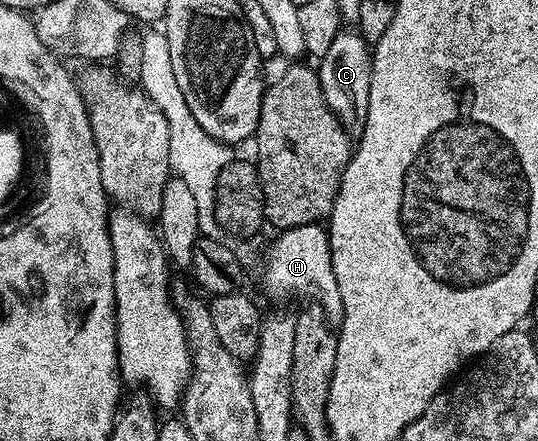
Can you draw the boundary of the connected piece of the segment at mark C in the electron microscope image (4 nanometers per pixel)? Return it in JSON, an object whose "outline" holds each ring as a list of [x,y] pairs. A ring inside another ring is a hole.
{"outline":[[[340,30],[329,45],[329,53],[318,60],[317,74],[325,93],[327,108],[339,119],[339,124],[348,132],[358,133],[367,124],[369,109],[369,85],[371,84],[371,57],[373,51],[355,31]]]}

